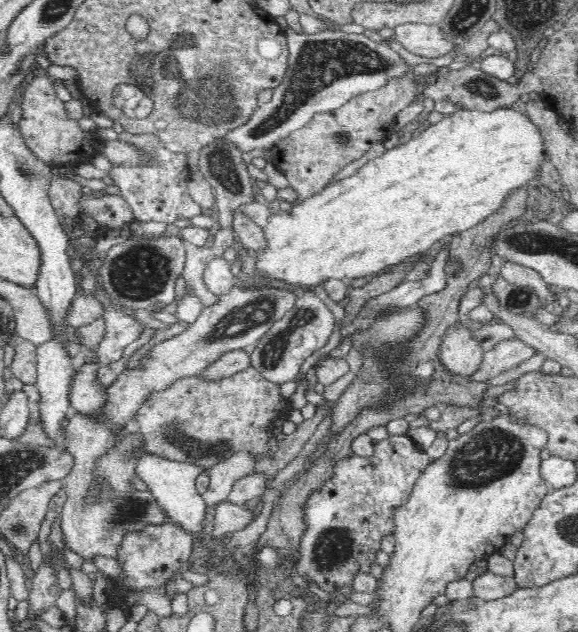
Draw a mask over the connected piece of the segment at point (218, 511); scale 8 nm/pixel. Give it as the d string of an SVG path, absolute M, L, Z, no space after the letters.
M222 499L216 502L214 507L214 528L215 536L220 536L224 532L234 532L244 529L255 517L256 513L248 504L232 502Z

